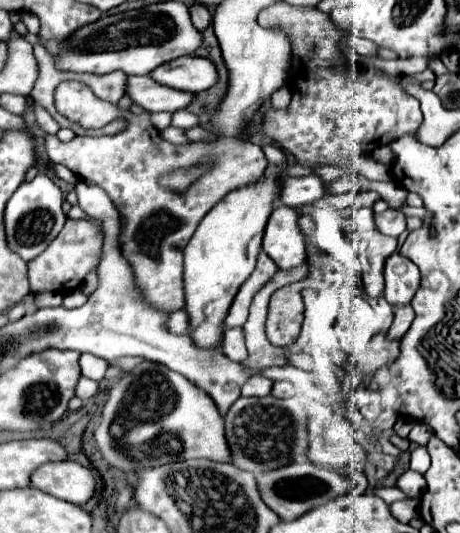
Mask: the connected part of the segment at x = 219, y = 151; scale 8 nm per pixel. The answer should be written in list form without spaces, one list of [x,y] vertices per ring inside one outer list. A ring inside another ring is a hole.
[[[67,81],[57,87],[55,105],[59,113],[83,127],[103,127],[117,117],[125,117],[129,121],[129,127],[113,137],[75,137],[69,143],[61,143],[55,135],[47,135],[47,155],[51,163],[65,165],[81,179],[91,181],[109,193],[113,205],[125,221],[119,235],[121,255],[127,259],[143,299],[151,307],[165,313],[183,309],[183,249],[195,233],[199,221],[227,193],[259,181],[265,167],[269,165],[261,153],[261,147],[243,139],[171,145],[161,139],[159,129],[151,123],[151,113],[133,115],[119,105],[105,103],[91,95],[91,91],[77,81]],[[199,163],[207,165],[207,171],[185,193],[175,193],[159,185],[159,179],[165,173],[175,169],[189,169]]]

